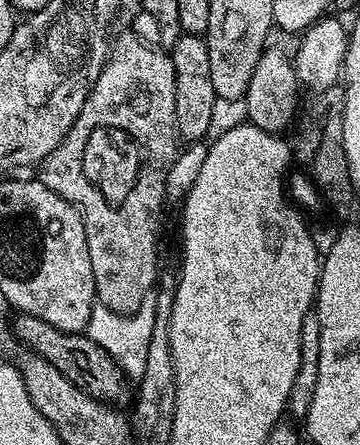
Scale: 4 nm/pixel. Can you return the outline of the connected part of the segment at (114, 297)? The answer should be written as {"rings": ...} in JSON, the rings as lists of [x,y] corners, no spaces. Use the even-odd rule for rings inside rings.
{"rings":[[[128,29],[118,38],[118,47],[114,55],[104,62],[97,81],[91,86],[85,105],[67,128],[67,136],[49,153],[38,168],[38,182],[44,183],[51,191],[55,191],[67,203],[78,207],[79,215],[85,225],[85,241],[89,245],[89,261],[93,261],[93,281],[95,282],[95,298],[110,314],[116,317],[131,317],[141,309],[141,301],[152,294],[151,286],[155,283],[155,249],[159,245],[159,222],[163,219],[163,203],[165,204],[166,175],[174,165],[177,156],[177,132],[175,130],[175,70],[170,54],[158,46],[146,43]]]}

